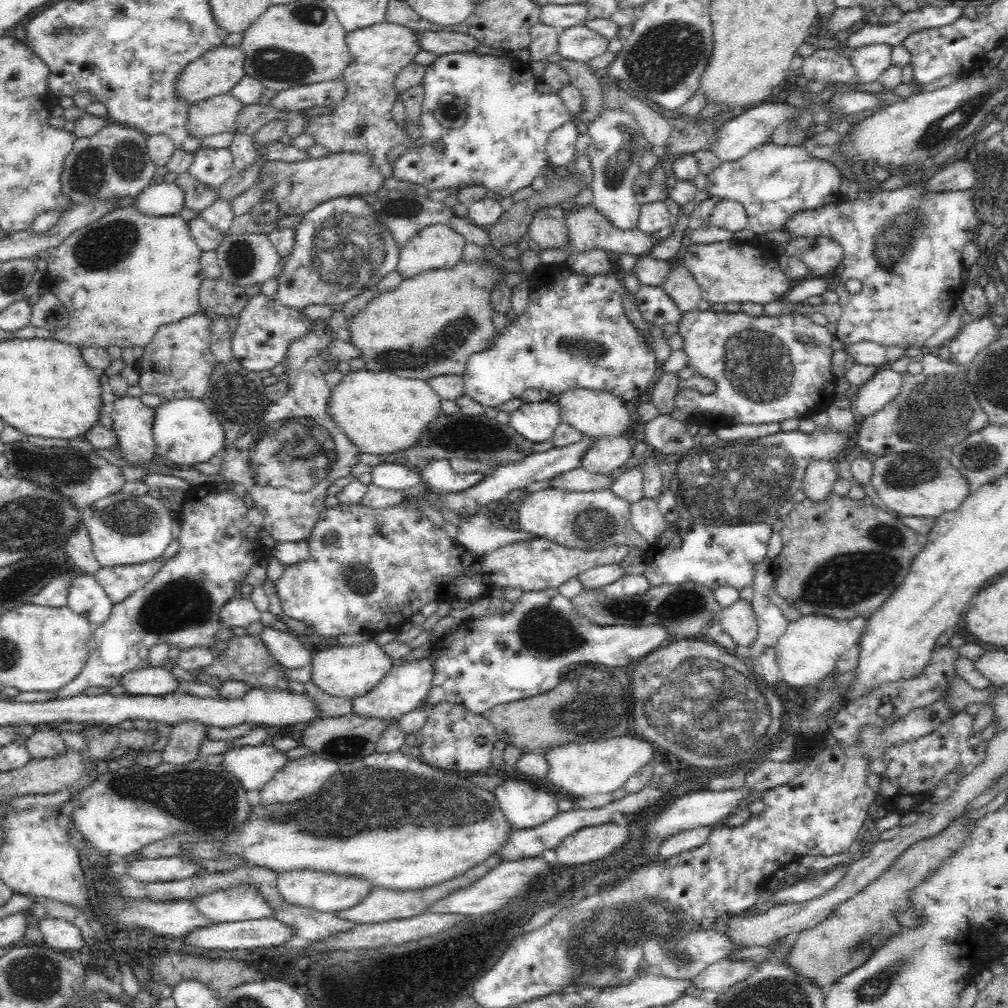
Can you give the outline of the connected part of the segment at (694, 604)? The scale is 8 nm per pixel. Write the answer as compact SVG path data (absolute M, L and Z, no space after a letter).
M692 581L682 584L651 586L642 594L625 597L606 596L599 588L583 588L571 598L572 605L592 624L599 626L651 626L660 624L670 635L698 637L702 629L721 615L720 604L714 599L714 591Z

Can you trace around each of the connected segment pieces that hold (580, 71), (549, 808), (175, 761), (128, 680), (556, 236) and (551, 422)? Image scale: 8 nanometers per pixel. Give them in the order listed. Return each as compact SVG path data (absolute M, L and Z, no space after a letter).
M564 58L558 62L558 65L562 66L564 71L568 73L571 84L581 92L584 103L583 111L577 115L572 115L571 121L591 123L602 112L604 95L602 95L600 79L592 73L588 62Z
M506 780L493 793L508 824L514 829L538 826L559 813L554 795L534 788L528 781Z
M193 720L172 725L171 735L161 752L162 761L178 766L199 759L200 743L206 738L205 727Z
M163 667L139 668L128 671L120 686L130 696L166 696L179 690L179 680Z
M556 206L540 208L536 218L532 218L527 233L542 251L567 247L568 227L563 210Z
M548 399L537 402L525 402L517 410L510 411L509 415L509 426L532 443L544 442L551 438L552 433L563 422L558 405Z

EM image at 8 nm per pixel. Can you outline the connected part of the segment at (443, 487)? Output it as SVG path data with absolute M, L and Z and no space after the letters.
M432 460L420 475L422 487L432 492L460 492L478 484L486 476L485 471L490 468L483 468L479 472L460 474L452 470L448 460Z

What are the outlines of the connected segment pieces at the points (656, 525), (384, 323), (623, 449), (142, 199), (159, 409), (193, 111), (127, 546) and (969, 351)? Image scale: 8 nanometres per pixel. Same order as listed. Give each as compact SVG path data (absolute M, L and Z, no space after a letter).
M642 497L630 505L631 523L634 530L641 534L652 546L670 523L658 509L656 497Z
M460 261L458 264L452 266L452 268L446 269L434 269L430 271L422 272L416 277L403 279L400 285L392 292L381 292L368 302L366 308L360 310L357 314L354 314L352 318L347 319L348 328L350 331L349 343L355 346L361 352L361 358L364 360L365 368L374 372L391 372L396 376L402 378L417 378L418 380L427 381L429 378L455 374L462 376L465 371L469 356L471 354L486 350L489 346L492 346L494 337L496 336L497 330L492 324L492 316L494 314L493 306L490 302L490 294L492 290L496 290L496 286L504 283L501 276L502 273L506 272L506 269L500 268L490 261L484 263L476 263L476 261Z
M627 436L600 437L587 448L579 466L592 474L611 475L616 468L626 464L632 451L632 443Z
M153 182L138 196L131 198L134 201L134 209L144 215L151 216L172 216L179 215L181 210L186 207L184 201L184 191L176 185L162 182Z
M178 398L164 401L155 407L153 422L156 457L165 463L179 467L190 467L206 462L222 453L225 448L225 432L221 423L201 401L194 398Z
M231 92L219 94L189 106L186 130L194 139L220 136L226 131L236 133L235 118L242 108Z
M115 492L85 507L80 517L92 541L92 552L102 567L118 565L135 565L150 562L164 554L170 541L176 536L176 528L168 515L166 507L156 499L156 493L146 495L131 495L126 492Z
M982 316L975 317L972 322L965 324L960 333L956 333L945 344L954 361L968 366L976 354L1000 337L1002 336L999 334L999 326L996 326L988 316Z

